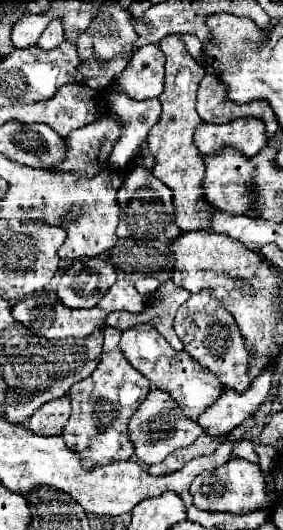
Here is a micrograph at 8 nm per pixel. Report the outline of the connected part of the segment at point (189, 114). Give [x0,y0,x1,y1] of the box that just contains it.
[147,34,211,232]

